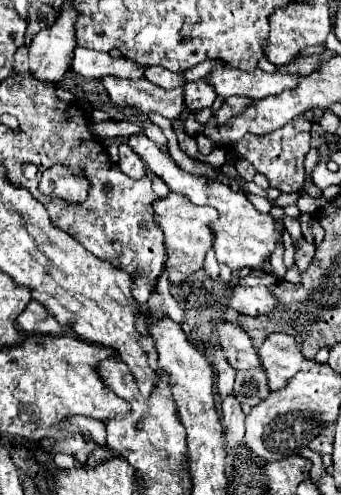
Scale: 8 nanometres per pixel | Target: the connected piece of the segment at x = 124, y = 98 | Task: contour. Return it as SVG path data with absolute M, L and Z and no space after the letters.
M102 77L100 83L108 91L110 99L118 105L132 105L142 113L160 113L162 117L176 121L184 109L182 87L178 89L160 89L146 79L120 79L120 77Z

